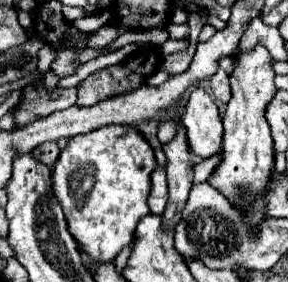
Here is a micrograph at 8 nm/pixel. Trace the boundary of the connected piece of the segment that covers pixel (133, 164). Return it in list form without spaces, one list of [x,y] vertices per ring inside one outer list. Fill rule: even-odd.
[[[105,125],[69,139],[53,167],[53,191],[63,207],[71,235],[81,245],[85,265],[111,261],[131,243],[137,223],[151,213],[147,197],[153,167],[157,167],[153,147],[131,125]]]

